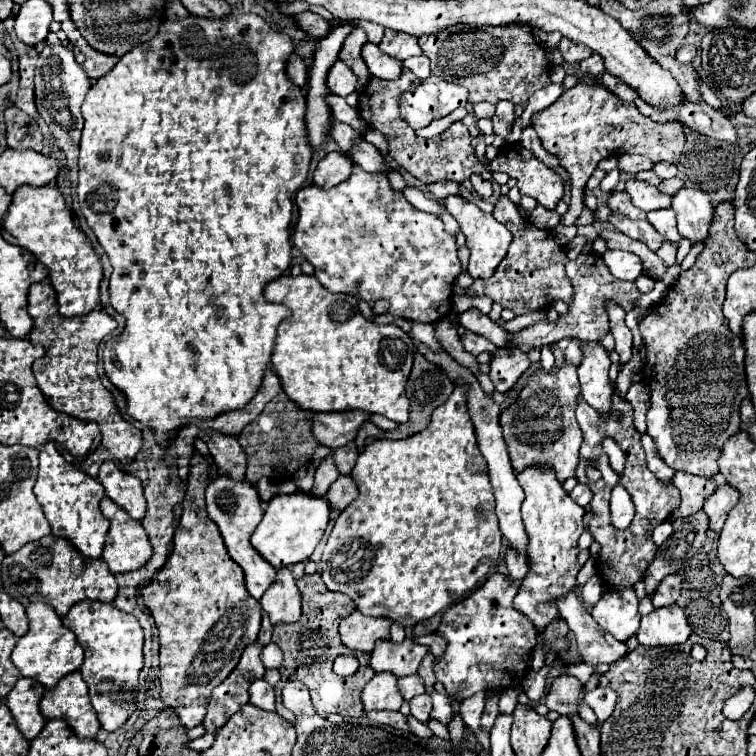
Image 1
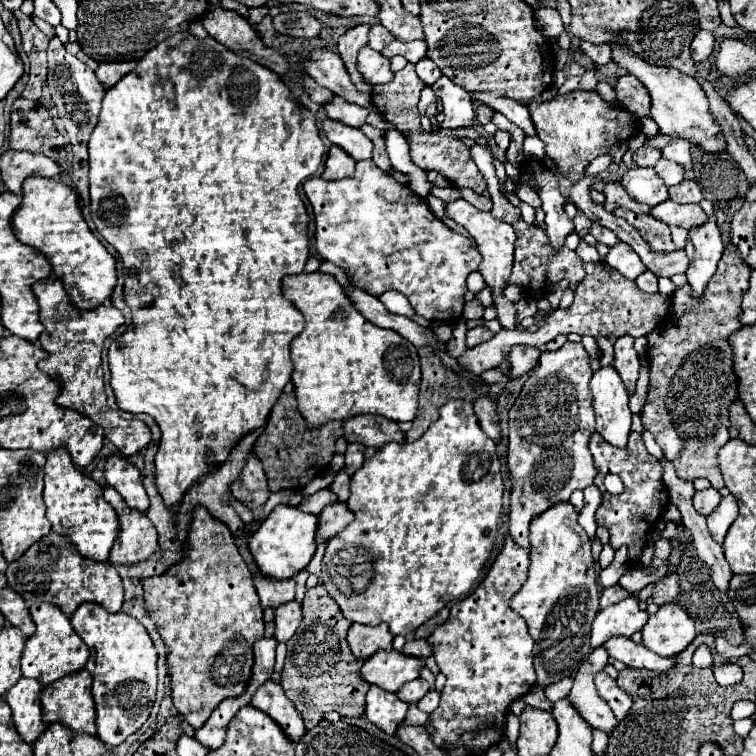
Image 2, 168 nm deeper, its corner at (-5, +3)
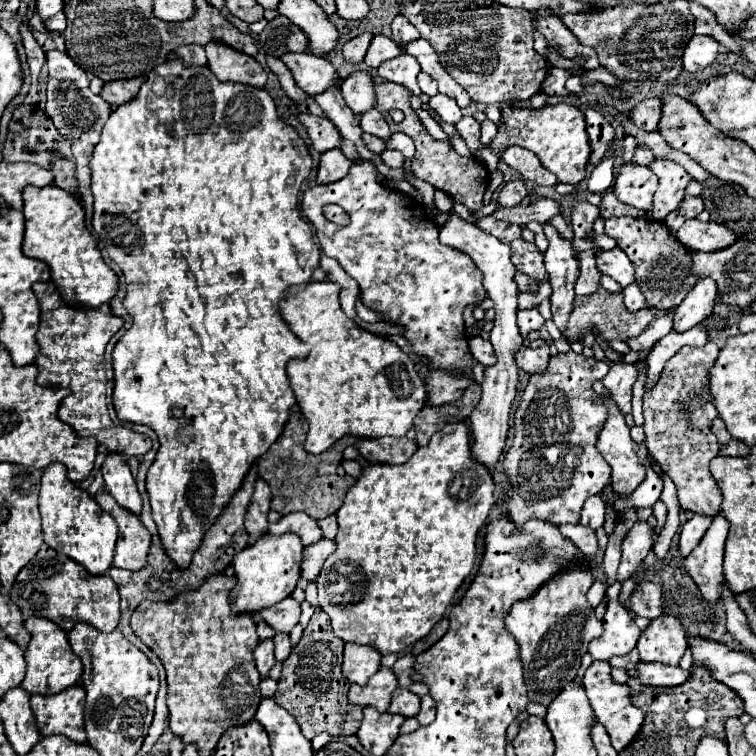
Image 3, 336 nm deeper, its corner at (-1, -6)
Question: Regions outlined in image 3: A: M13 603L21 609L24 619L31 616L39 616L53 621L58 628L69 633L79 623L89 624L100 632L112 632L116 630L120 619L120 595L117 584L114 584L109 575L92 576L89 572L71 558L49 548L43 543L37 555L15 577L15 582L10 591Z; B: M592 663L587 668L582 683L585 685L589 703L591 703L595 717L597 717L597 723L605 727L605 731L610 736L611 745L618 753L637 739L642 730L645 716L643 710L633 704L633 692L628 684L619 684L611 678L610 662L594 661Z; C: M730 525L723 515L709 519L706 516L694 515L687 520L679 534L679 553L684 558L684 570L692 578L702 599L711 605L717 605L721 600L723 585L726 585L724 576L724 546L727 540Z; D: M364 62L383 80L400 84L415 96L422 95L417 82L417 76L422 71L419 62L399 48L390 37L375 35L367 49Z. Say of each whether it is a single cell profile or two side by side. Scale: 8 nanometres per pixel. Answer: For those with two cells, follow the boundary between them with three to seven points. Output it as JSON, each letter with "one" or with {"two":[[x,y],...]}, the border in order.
{"A":"one","B":"one","C":{"two":[[712,519],[700,540],[684,559]]},"D":{"two":[[403,50],[385,61],[376,71]]}}

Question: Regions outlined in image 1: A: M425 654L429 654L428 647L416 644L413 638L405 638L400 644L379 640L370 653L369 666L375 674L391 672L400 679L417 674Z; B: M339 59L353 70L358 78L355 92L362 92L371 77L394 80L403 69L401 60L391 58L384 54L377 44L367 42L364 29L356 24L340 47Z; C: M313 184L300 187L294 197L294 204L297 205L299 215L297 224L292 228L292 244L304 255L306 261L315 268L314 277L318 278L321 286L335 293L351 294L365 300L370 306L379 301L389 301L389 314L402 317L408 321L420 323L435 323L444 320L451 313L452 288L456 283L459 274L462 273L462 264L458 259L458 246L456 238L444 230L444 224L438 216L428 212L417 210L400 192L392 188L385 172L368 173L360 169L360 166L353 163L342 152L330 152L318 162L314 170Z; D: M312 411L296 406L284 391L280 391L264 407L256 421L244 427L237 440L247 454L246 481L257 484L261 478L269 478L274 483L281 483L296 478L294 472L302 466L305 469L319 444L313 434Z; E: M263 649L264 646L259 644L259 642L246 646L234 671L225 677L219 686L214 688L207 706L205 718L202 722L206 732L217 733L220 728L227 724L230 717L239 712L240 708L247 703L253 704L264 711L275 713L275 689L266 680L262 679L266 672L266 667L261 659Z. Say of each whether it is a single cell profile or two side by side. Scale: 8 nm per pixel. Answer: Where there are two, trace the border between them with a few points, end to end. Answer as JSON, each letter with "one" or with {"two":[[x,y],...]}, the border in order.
{"A":"one","B":{"two":[[367,43],[361,48],[360,54],[371,76]]},"C":{"two":[[353,163],[347,178],[333,187],[326,188],[314,183]]},"D":"one","E":{"two":[[261,679],[256,679],[249,686],[249,702]]}}

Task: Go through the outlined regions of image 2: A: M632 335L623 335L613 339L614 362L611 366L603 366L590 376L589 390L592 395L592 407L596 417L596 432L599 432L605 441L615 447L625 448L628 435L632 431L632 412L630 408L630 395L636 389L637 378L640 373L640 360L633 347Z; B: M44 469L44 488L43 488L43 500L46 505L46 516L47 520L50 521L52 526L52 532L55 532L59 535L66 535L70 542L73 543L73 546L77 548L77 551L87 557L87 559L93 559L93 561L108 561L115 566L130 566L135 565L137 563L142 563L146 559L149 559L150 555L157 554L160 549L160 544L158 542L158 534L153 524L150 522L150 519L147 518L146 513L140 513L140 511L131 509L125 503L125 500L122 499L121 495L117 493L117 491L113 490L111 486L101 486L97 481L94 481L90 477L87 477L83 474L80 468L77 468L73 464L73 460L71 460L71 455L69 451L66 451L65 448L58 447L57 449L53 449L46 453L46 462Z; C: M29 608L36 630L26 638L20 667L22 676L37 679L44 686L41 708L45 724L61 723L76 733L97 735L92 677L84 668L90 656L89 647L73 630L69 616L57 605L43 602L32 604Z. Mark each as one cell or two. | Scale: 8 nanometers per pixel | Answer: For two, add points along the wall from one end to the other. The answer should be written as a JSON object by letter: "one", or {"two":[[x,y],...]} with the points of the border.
{"A":{"two":[[611,366],[620,377],[629,396]]},"B":{"two":[[104,486],[102,496],[116,513],[118,523],[118,530],[110,546],[108,559]]},"C":{"two":[[84,668],[66,674],[44,686]]}}

